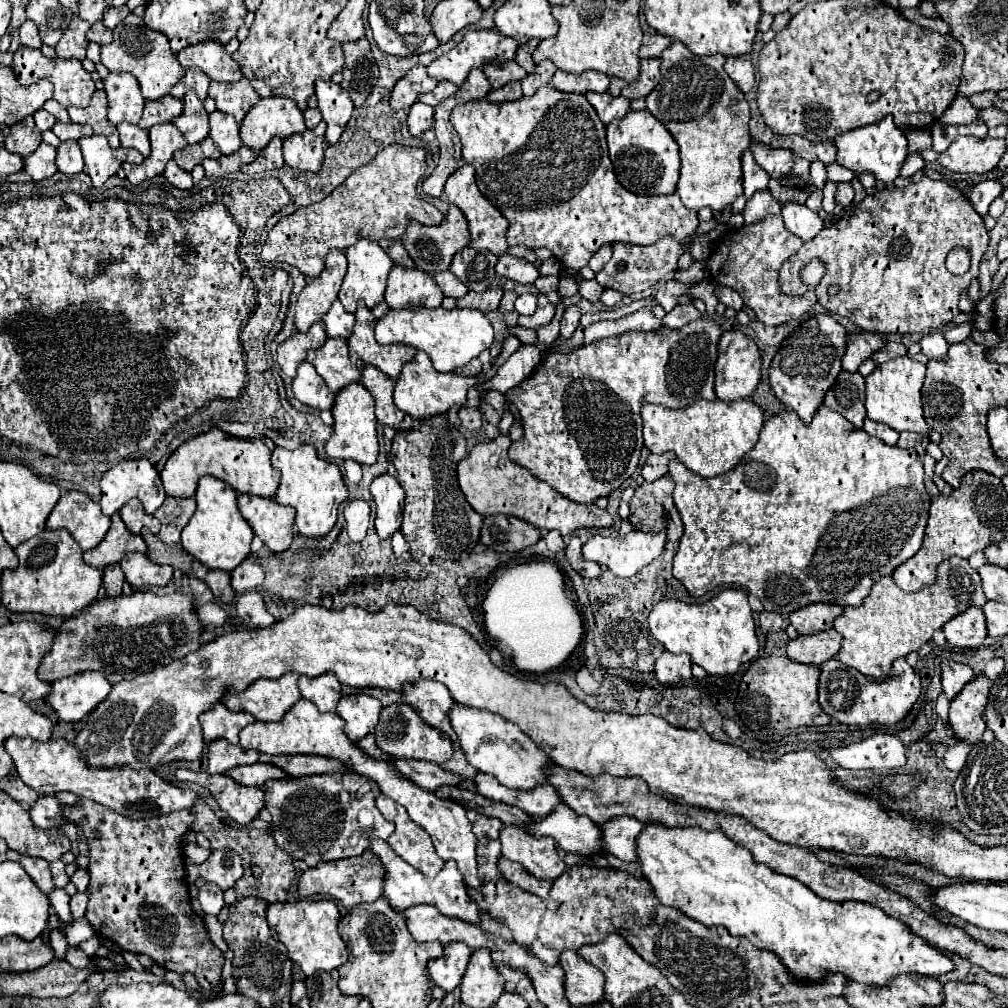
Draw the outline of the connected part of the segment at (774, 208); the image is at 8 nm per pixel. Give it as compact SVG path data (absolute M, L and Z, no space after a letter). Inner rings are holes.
M768 189L756 191L752 195L752 199L748 199L748 203L746 203L744 211L742 211L746 223L756 223L756 221L764 219L770 213L778 215L780 213L780 203L772 197L772 193Z

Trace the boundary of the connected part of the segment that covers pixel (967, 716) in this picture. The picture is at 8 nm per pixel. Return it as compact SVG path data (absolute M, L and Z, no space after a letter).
M976 675L964 689L950 701L950 725L962 741L978 743L986 723L982 721L982 711L990 697L992 679L988 675Z

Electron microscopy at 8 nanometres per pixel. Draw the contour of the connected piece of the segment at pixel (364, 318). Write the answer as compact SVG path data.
M360 301L358 309L356 309L356 325L352 329L352 335L348 337L350 355L354 361L362 359L364 363L376 365L386 375L398 377L402 365L414 357L416 349L410 345L400 345L400 343L380 345L372 333L374 325L376 325L376 317Z

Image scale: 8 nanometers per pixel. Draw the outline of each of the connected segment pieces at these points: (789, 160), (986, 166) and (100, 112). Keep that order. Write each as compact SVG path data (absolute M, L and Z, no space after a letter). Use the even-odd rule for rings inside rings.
M752 139L750 151L756 159L756 163L768 171L771 178L787 175L794 163L794 153L786 149L774 149L758 139Z
M956 137L956 141L944 151L934 153L932 149L921 151L925 161L936 161L952 173L990 173L994 171L1000 157L1006 153L1004 139L992 137Z
M96 91L86 109L68 107L68 115L70 115L70 121L90 125L96 135L104 135L112 147L120 147L116 127L106 117L106 93L104 91Z

